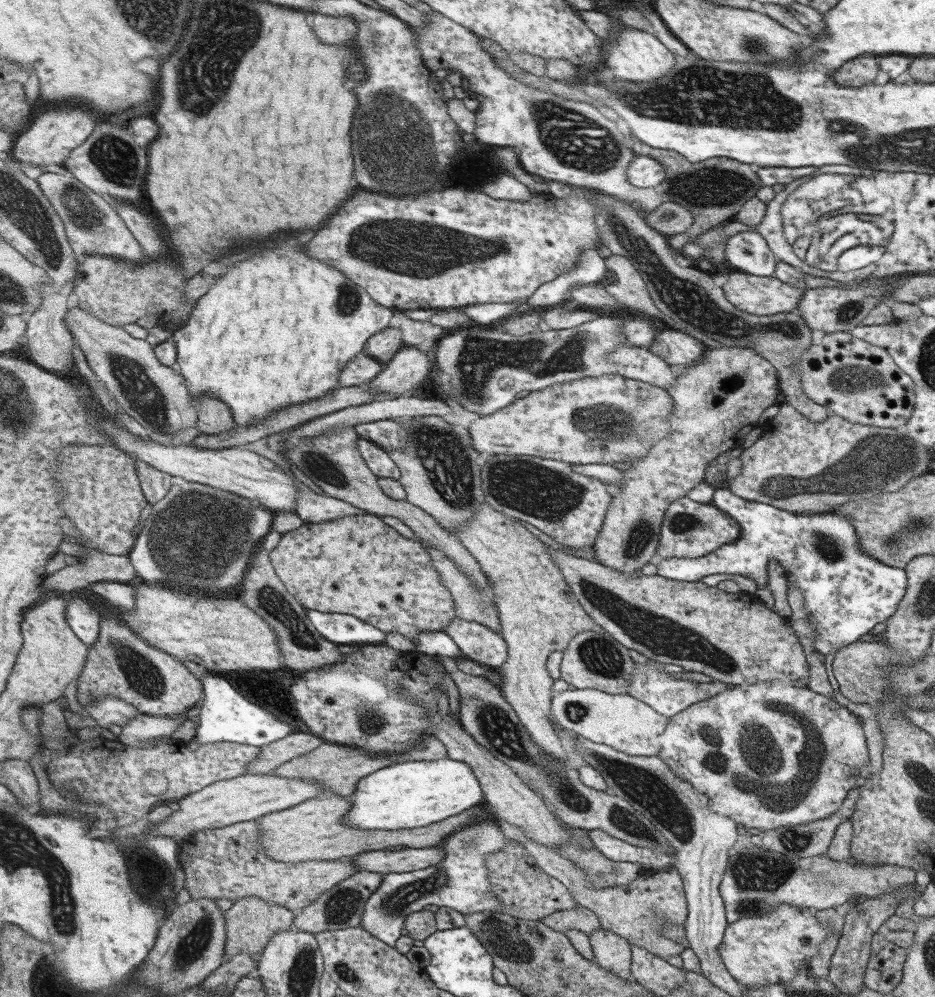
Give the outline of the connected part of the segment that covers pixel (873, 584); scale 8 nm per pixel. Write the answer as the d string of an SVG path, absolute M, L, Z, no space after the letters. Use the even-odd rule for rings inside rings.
M717 488L711 504L715 504L715 508L721 508L733 520L737 520L737 524L741 528L739 540L735 540L733 544L723 544L723 548L719 548L717 552L711 552L701 558L659 558L659 556L655 556L651 562L655 566L655 576L667 578L667 580L677 580L677 582L701 582L701 578L705 578L705 576L727 572L729 576L751 578L759 588L765 588L767 564L769 564L769 560L777 562L779 568L783 570L787 586L793 584L799 592L803 592L803 598L805 598L805 602L803 602L805 620L803 622L807 622L809 630L815 634L813 648L821 660L827 654L835 654L839 648L855 644L873 626L883 624L895 612L899 600L905 594L905 572L899 568L885 566L885 564L873 560L871 556L867 556L861 550L855 530L849 524L847 516L837 514L835 510L833 512L815 512L815 514L805 514L805 512L793 514L787 510L779 510L771 504L743 500L743 498L735 496L733 492L729 492L727 488L725 490Z

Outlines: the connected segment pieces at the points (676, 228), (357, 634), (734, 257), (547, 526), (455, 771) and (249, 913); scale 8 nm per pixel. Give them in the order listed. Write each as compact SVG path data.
M675 200L661 204L653 212L647 212L645 216L647 216L647 222L651 226L655 226L659 232L663 232L669 238L679 234L679 232L685 232L695 222L693 210L685 210L685 208L677 206Z
M307 610L311 624L321 632L327 640L335 644L359 644L359 646L379 646L385 644L385 632L375 630L373 626L359 622L355 616L345 614L325 614Z
M737 232L727 238L725 260L737 268L737 272L771 278L777 256L769 250L759 232Z
M489 454L483 462L481 490L483 502L503 516L523 520L551 536L557 544L575 550L581 546L593 548L609 508L609 496L597 478L575 472L567 462L537 456Z
M439 758L391 764L361 780L359 790L353 794L353 810L347 820L351 820L351 826L377 830L423 828L439 824L441 820L467 812L471 806L479 806L479 786L479 778L471 766L461 760Z
M259 896L235 898L235 904L225 912L225 916L227 916L227 932L229 932L229 938L227 938L229 956L235 956L241 950L251 950L251 952L261 954L265 952L269 940L273 940L277 932L295 928L295 912L291 908L273 904Z

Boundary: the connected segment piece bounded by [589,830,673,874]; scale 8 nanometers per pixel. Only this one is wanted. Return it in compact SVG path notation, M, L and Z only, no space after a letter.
M591 830L589 838L593 842L593 848L599 850L607 860L613 862L637 862L643 864L643 874L655 874L661 868L669 868L671 866L671 856L665 856L661 852L653 852L649 848L639 848L639 846L631 846L623 840L611 838L601 830Z

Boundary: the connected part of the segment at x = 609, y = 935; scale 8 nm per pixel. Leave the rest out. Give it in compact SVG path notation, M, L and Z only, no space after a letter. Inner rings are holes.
M599 928L587 936L593 948L593 960L599 966L609 968L619 978L631 978L631 944L625 938L605 928Z

